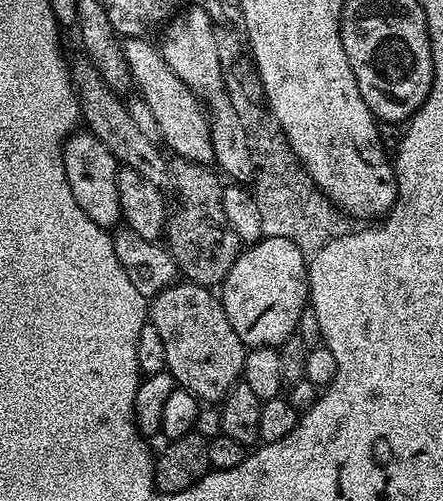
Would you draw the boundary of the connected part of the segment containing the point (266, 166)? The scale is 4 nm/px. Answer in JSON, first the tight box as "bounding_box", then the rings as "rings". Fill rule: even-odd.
{"bounding_box":[252,124,348,248],"rings":[[[272,124],[272,140],[268,127],[268,148],[252,150],[252,154],[266,154],[268,158],[263,162],[256,162],[254,177],[254,195],[258,202],[258,210],[262,210],[262,228],[265,236],[277,236],[294,242],[299,248],[320,248],[324,240],[332,240],[332,236],[340,236],[344,228],[348,228],[348,220],[332,212],[324,200],[320,200],[320,192],[308,184],[308,176],[297,165],[294,153],[286,146],[286,138],[281,130],[274,130]]]}

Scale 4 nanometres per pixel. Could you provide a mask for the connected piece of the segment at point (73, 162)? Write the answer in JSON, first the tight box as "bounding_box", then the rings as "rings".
{"bounding_box":[64,130,122,229],"rings":[[[77,130],[64,144],[64,169],[70,194],[74,194],[74,202],[82,206],[86,218],[90,218],[90,222],[98,222],[98,226],[103,228],[115,229],[122,220],[116,177],[118,157],[110,154],[110,150],[106,150],[106,146],[102,146],[102,142],[98,142],[98,138],[91,132]]]}

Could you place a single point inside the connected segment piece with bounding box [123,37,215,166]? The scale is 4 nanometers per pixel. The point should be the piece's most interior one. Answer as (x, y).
(180, 117)

